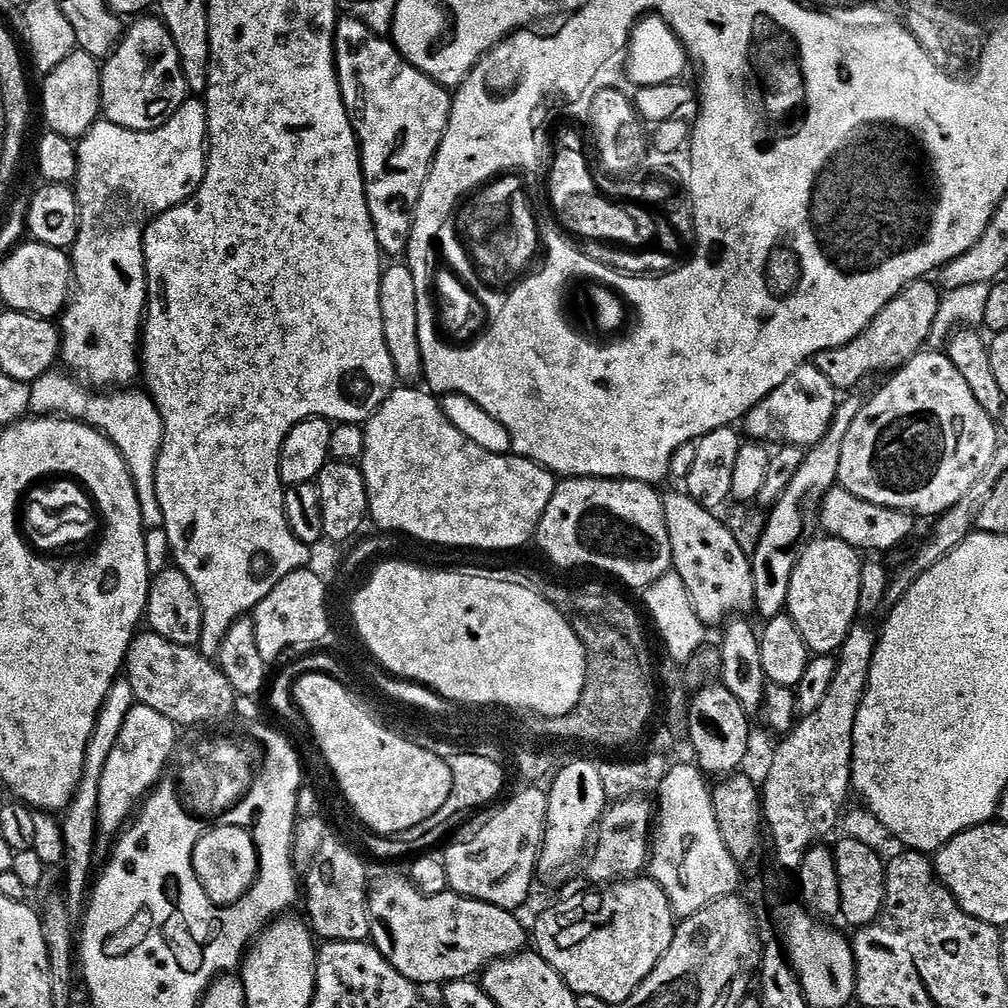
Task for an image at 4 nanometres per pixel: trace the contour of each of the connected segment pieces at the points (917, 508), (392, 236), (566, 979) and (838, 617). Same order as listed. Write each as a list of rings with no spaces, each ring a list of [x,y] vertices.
[[[921,350],[887,379],[872,397],[867,397],[864,408],[846,434],[846,442],[842,442],[839,487],[866,502],[893,508],[896,512],[910,512],[916,518],[939,518],[975,489],[996,457],[997,421],[982,410],[954,362],[943,351]]]
[[[347,18],[341,19],[336,26],[336,73],[342,90],[342,102],[348,111],[352,128],[356,132],[356,143],[360,145],[360,165],[364,171],[364,193],[374,226],[374,234],[378,238],[378,246],[385,257],[403,257],[408,250],[408,236],[412,232],[412,219],[416,213],[416,207],[422,203],[422,186],[426,186],[426,178],[430,174],[432,163],[438,154],[438,146],[442,146],[442,138],[446,134],[447,123],[450,122],[453,93],[441,84],[435,84],[426,74],[422,74],[422,70],[418,70],[396,49],[396,45],[391,39],[362,26],[362,22]]]
[[[641,874],[635,878],[625,878],[592,891],[596,892],[588,892],[585,896],[572,896],[569,900],[564,900],[561,904],[546,909],[537,918],[536,929],[534,927],[531,929],[530,936],[534,941],[535,951],[539,952],[542,959],[550,966],[554,966],[554,970],[560,976],[563,987],[567,991],[569,988],[570,991],[577,992],[580,996],[593,996],[594,999],[601,1000],[604,1004],[619,1006],[622,1002],[626,1002],[626,998],[630,998],[630,994],[634,994],[634,990],[638,990],[638,986],[642,986],[642,982],[646,982],[646,978],[652,973],[654,966],[658,966],[662,954],[666,954],[666,950],[670,950],[670,942],[676,933],[678,920],[672,911],[672,904],[668,900],[668,896],[664,893],[663,886],[647,875]]]
[[[825,535],[824,540],[805,543],[794,574],[790,578],[790,594],[786,614],[798,626],[798,634],[806,642],[809,653],[830,656],[839,653],[852,625],[857,623],[860,607],[858,590],[862,590],[862,556],[845,540]]]

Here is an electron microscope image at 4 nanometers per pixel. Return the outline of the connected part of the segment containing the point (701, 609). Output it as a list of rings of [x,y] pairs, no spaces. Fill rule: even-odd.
[[[685,491],[663,493],[666,528],[670,533],[673,571],[682,578],[691,605],[707,627],[721,625],[731,610],[751,611],[756,604],[751,557],[744,554],[727,523],[711,509],[694,502]]]

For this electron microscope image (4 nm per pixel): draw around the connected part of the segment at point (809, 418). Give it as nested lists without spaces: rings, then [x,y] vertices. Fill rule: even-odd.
[[[815,363],[798,366],[798,370],[794,370],[794,374],[786,378],[786,382],[782,382],[782,386],[778,386],[748,411],[746,425],[748,424],[748,432],[752,435],[749,437],[768,446],[779,445],[781,441],[789,445],[817,444],[826,434],[826,430],[830,430],[830,422],[834,418],[838,403],[837,392],[832,379],[821,368],[816,367]],[[780,396],[788,397],[780,404]]]

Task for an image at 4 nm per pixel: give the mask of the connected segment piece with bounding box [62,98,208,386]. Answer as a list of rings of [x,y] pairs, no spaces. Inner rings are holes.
[[[189,98],[168,121],[158,130],[149,132],[135,132],[117,124],[97,122],[79,141],[76,148],[77,174],[74,181],[76,201],[80,207],[80,233],[76,243],[70,249],[70,259],[74,265],[74,295],[63,313],[62,321],[62,364],[74,368],[76,372],[85,372],[92,378],[92,386],[132,386],[142,372],[142,329],[146,313],[142,310],[142,300],[148,300],[148,275],[144,269],[144,232],[151,220],[161,216],[179,204],[185,204],[196,193],[198,186],[202,186],[204,171],[208,165],[208,110],[205,101],[200,98]]]

